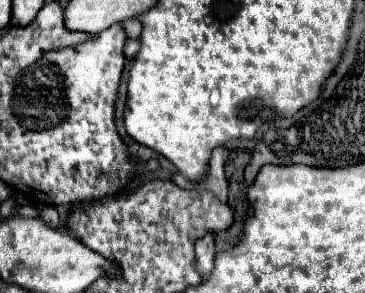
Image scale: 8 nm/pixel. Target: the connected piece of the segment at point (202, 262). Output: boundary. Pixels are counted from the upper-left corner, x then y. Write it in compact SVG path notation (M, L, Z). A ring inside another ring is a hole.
M207 234L195 242L195 270L201 276L209 276L209 272L213 270L213 258L215 258L215 244L211 234Z

